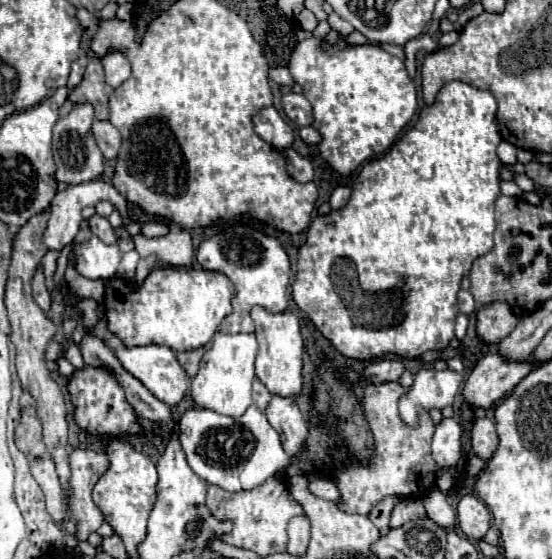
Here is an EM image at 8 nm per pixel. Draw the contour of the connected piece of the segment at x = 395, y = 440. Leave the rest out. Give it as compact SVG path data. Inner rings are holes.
M395 381L389 383L369 383L365 387L365 399L363 399L363 409L365 417L371 425L373 437L375 437L375 453L373 459L367 467L363 465L347 465L345 469L333 469L333 479L343 495L343 501L339 507L347 513L359 513L367 515L375 503L379 503L385 495L407 495L407 497L423 497L427 489L435 485L437 477L437 465L431 457L431 437L435 423L431 421L429 413L421 413L419 427L409 427L401 421L397 403L399 397L405 395L407 389L401 387Z

